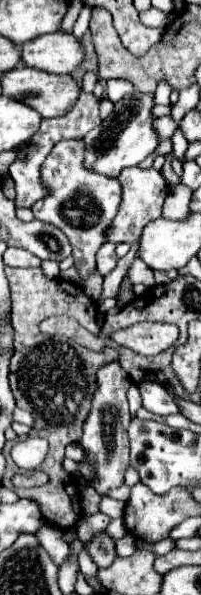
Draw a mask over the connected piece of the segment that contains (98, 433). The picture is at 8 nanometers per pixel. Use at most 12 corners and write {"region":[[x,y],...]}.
{"region":[[118,361],[96,373],[80,445],[106,495],[128,469],[130,377]]}

